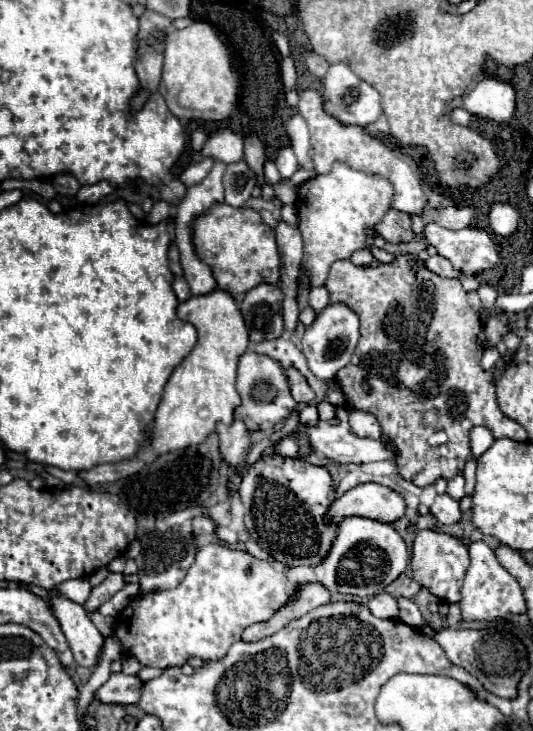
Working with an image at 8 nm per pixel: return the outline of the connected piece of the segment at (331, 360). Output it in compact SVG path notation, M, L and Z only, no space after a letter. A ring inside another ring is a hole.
M338 302L338 304L328 304L322 312L316 314L316 320L306 328L302 336L302 352L306 354L308 368L320 378L320 380L332 380L340 368L344 368L350 362L350 356L356 350L360 338L360 318L358 314Z

